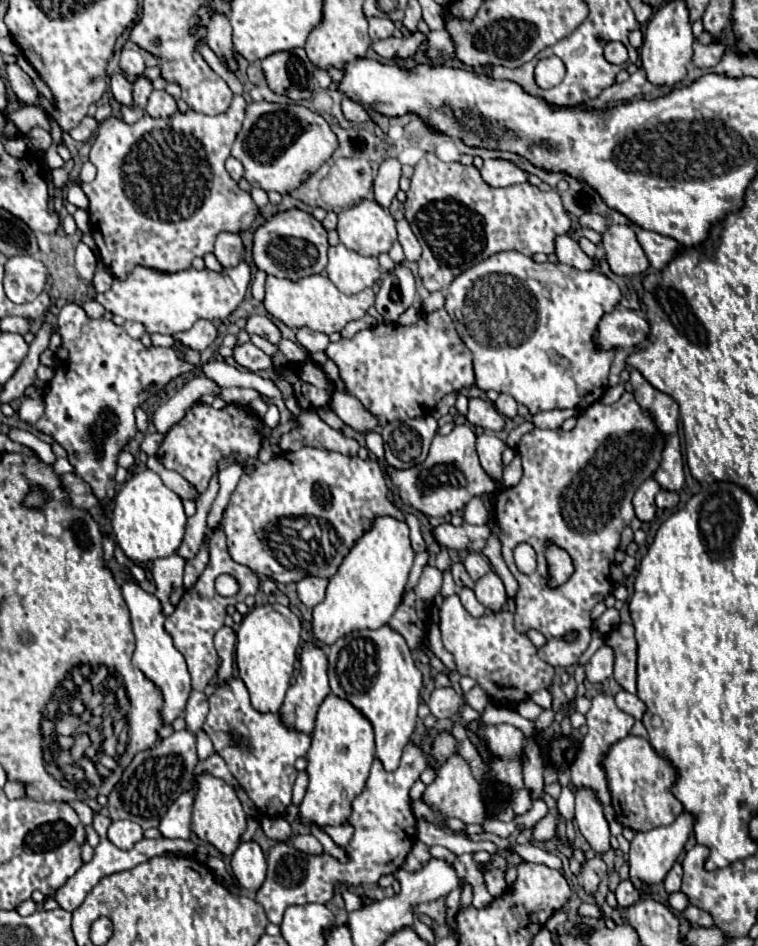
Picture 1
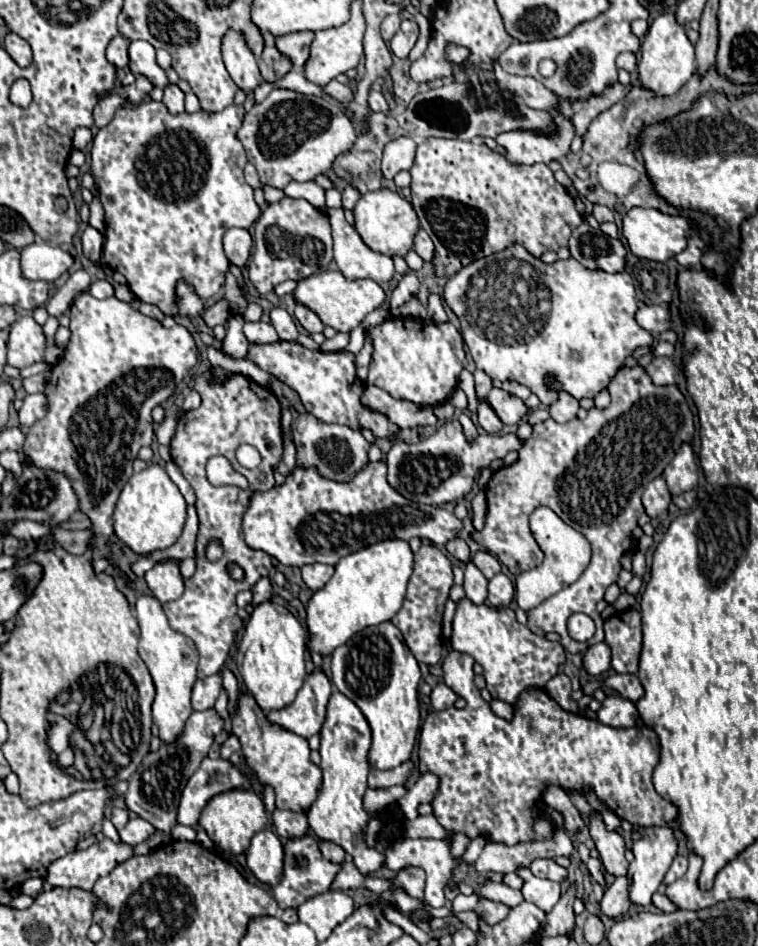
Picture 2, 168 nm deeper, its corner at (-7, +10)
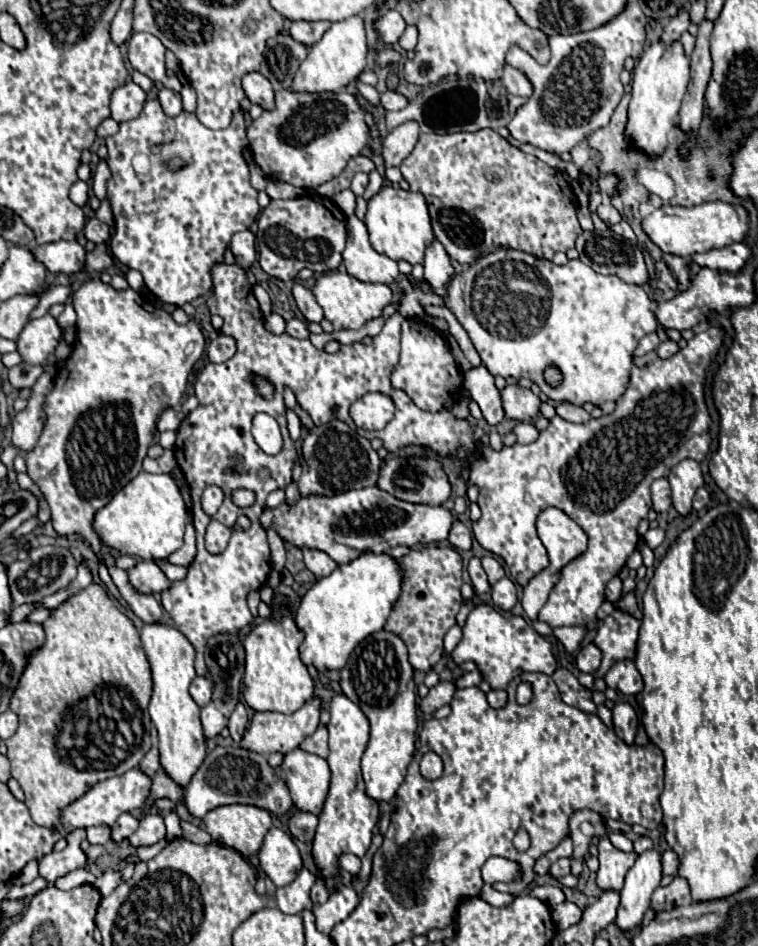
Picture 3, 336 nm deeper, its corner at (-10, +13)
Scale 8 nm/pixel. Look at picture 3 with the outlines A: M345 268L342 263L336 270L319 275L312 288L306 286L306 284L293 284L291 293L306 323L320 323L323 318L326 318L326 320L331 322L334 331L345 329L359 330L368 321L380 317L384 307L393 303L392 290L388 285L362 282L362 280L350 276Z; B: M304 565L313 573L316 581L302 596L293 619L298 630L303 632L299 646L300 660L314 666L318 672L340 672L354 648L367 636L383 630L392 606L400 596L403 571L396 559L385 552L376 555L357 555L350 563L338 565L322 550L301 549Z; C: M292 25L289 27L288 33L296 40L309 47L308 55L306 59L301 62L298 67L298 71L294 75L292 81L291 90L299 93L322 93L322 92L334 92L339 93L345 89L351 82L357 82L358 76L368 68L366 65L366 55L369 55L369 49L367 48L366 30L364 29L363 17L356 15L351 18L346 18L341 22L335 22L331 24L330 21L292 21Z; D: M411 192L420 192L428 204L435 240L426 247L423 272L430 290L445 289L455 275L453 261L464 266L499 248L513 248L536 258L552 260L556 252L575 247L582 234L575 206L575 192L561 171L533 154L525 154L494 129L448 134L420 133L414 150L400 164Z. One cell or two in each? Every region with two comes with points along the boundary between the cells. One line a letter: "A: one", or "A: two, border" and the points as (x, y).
A: two, border (311, 288), (317, 303), (324, 317)
B: two, border (339, 565), (328, 575), (317, 579)
C: two, border (332, 24), (321, 38), (309, 47)
D: two, border (435, 239), (441, 243), (449, 257), (453, 260)

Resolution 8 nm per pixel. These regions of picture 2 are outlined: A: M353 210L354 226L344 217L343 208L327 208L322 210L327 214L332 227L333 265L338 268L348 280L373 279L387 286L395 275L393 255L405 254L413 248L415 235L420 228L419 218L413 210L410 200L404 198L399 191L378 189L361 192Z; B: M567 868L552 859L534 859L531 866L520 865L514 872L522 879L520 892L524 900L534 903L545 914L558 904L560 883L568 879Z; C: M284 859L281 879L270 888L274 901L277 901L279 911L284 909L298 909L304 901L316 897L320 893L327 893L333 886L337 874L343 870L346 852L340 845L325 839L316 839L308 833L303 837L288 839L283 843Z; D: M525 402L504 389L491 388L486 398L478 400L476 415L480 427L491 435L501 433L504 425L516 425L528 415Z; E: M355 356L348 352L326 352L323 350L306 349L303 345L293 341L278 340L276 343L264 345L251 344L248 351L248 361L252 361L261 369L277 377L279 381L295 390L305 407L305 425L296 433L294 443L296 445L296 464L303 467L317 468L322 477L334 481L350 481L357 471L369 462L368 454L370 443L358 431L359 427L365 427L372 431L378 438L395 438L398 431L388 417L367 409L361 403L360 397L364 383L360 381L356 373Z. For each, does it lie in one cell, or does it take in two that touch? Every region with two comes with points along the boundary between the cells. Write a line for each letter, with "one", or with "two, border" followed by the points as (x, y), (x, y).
A: two, border (355, 225), (358, 236), (368, 246), (373, 250), (391, 256)
B: two, border (531, 866), (531, 871), (537, 876), (559, 883)
C: two, border (318, 840), (318, 849), (324, 858), (333, 862), (343, 863)
D: two, border (486, 398), (485, 401), (504, 424)
E: two, border (306, 412), (310, 412), (324, 422), (347, 424), (357, 430)

